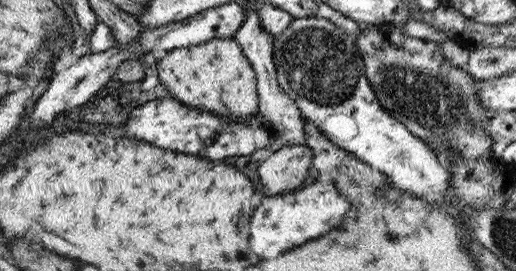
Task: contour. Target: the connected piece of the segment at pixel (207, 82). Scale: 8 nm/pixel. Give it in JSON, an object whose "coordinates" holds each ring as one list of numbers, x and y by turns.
{"coordinates":[[213,38,185,48,173,48,157,59,159,86,170,98,191,108,211,112,221,119,247,120,258,112,255,75,239,44,233,38]]}

